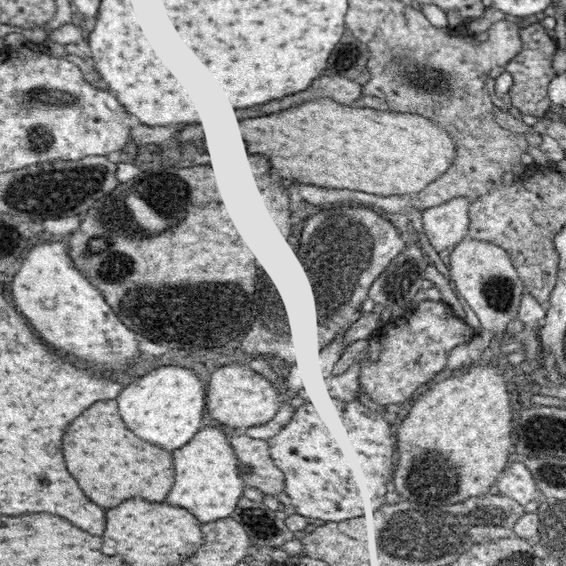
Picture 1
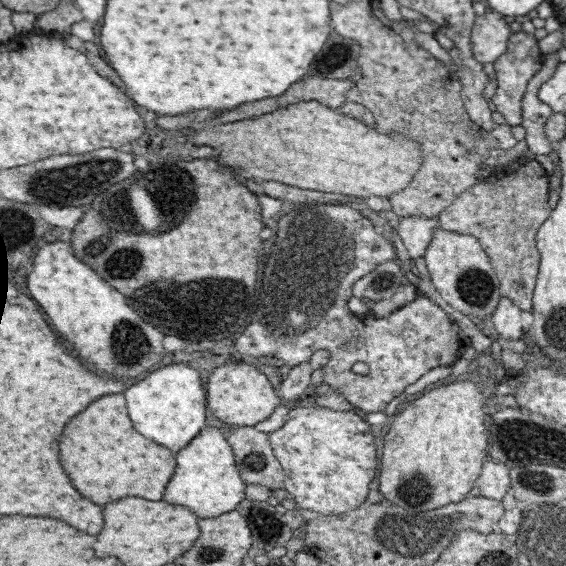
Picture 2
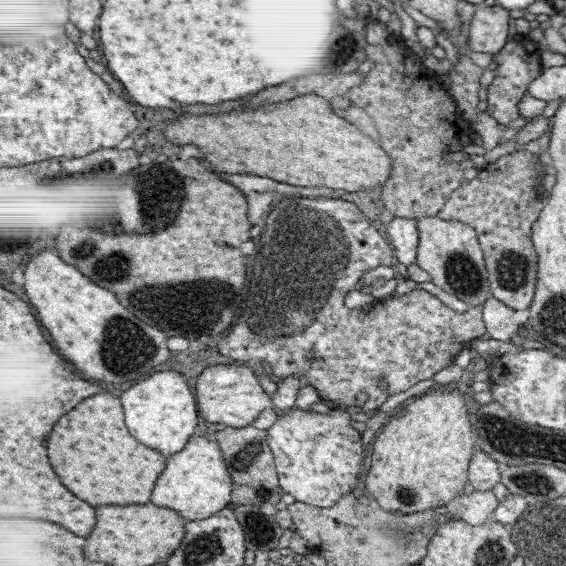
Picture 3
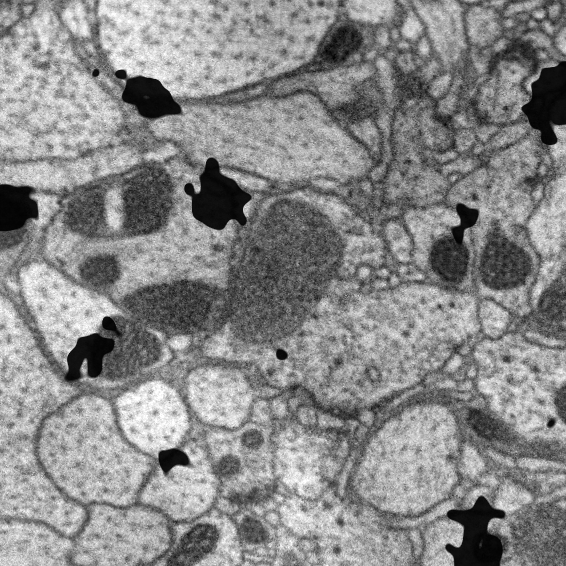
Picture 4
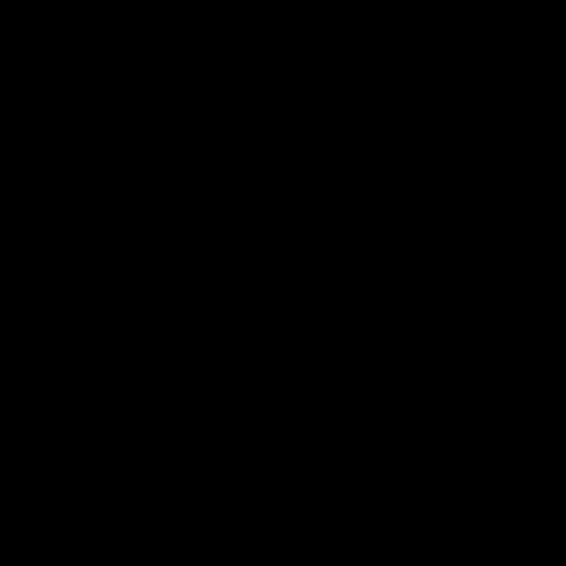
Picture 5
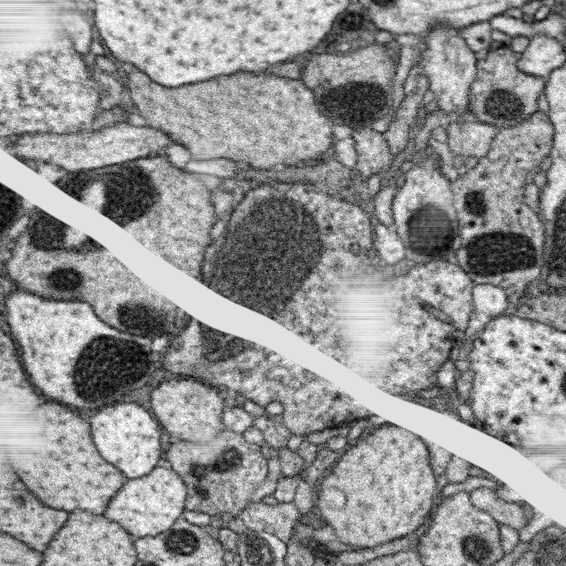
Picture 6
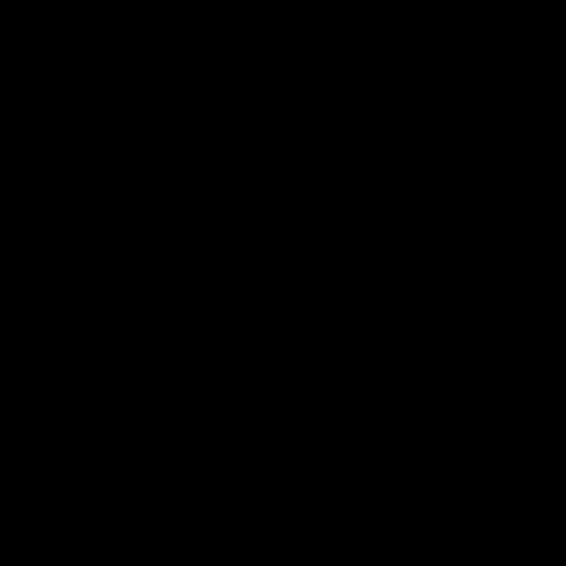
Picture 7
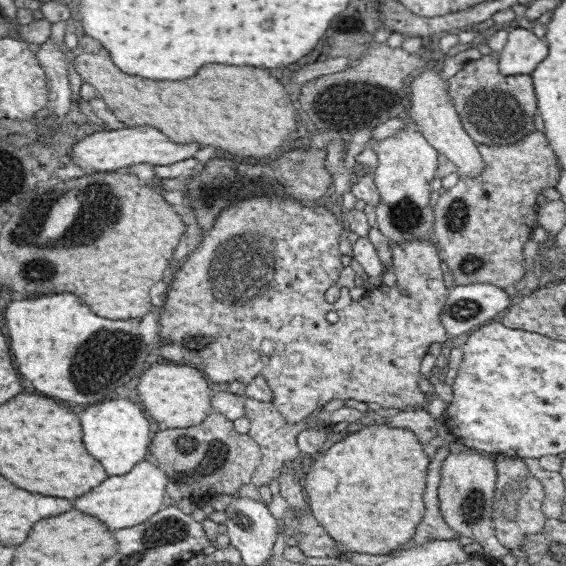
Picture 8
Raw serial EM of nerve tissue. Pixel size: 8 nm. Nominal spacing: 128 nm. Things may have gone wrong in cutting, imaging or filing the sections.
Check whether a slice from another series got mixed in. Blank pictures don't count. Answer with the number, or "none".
none

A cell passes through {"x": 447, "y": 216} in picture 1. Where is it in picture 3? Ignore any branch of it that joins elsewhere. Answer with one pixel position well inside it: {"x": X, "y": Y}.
{"x": 402, "y": 232}

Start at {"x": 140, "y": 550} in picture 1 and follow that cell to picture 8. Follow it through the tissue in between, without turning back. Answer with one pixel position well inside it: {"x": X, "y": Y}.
{"x": 64, "y": 552}

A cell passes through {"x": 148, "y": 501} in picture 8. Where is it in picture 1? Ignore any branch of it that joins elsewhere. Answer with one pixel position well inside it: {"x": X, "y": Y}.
{"x": 209, "y": 484}

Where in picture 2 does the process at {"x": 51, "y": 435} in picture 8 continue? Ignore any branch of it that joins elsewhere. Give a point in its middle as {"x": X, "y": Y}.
{"x": 108, "y": 460}

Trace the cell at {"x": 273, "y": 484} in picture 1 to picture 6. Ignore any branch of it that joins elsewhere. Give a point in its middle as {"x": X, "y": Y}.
{"x": 221, "y": 476}

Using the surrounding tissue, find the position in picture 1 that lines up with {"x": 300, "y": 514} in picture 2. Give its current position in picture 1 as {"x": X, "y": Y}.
{"x": 294, "y": 516}

